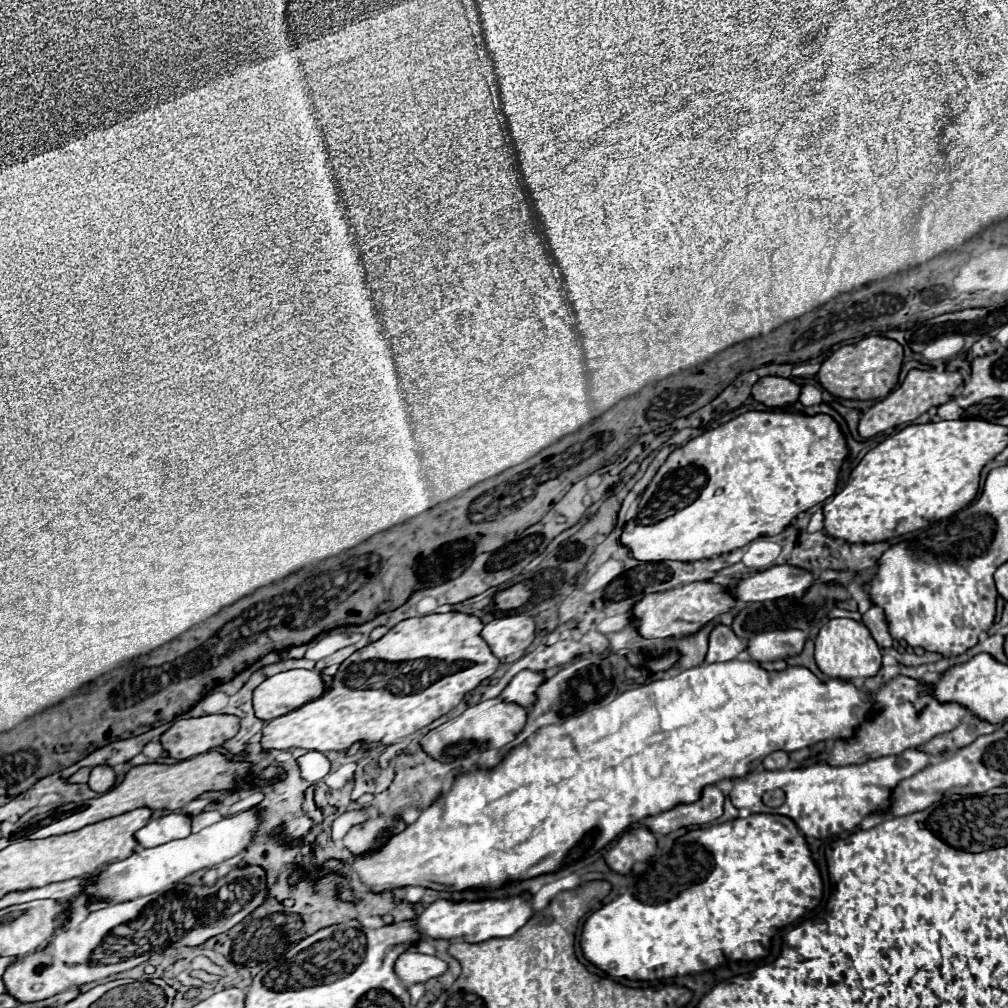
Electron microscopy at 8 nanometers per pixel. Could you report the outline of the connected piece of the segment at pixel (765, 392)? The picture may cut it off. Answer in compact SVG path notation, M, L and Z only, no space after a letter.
M766 376L756 382L752 388L754 400L760 400L768 408L784 406L788 402L796 402L800 396L800 386L796 386L790 378L778 378L778 376Z

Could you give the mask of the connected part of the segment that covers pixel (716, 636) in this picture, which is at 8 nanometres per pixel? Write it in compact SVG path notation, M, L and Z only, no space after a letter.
M716 626L710 634L710 648L706 662L728 662L734 660L740 652L746 652L746 644L732 632L728 626Z

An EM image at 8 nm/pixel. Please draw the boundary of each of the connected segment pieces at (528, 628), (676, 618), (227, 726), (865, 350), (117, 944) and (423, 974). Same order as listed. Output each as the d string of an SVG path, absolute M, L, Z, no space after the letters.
M512 614L484 626L482 638L500 662L516 662L534 640L534 620L526 614Z
M710 580L684 584L670 592L662 594L648 594L634 606L634 620L638 624L638 632L644 638L684 638L696 634L716 616L732 610L736 604L736 596L726 586L714 584Z
M226 714L176 720L162 734L162 746L172 758L186 760L210 748L222 746L228 738L232 738L238 732L238 728L240 720L236 716Z
M868 336L856 344L840 346L832 356L822 364L818 372L820 384L838 398L846 400L882 400L898 384L898 374L902 366L902 346L894 340L882 336Z
M142 896L130 902L122 902L116 906L108 906L104 910L92 912L88 914L88 918L78 924L78 928L72 930L62 930L58 932L44 948L38 948L34 954L22 958L20 962L12 964L6 972L4 972L4 984L6 984L6 992L16 998L18 1002L36 1002L36 1000L44 1000L50 998L54 994L60 994L64 990L68 990L70 986L82 986L86 982L94 982L94 980L102 980L108 978L110 974L116 972L124 972L128 968L134 968L138 964L142 964L142 958L130 958L128 954L134 950L142 950L138 944L134 948L128 950L128 922L140 918L140 914L154 902L154 896Z
M406 950L396 960L394 970L402 982L406 986L410 986L415 983L425 983L430 978L442 976L448 970L448 966L444 960L440 960L436 956L426 956L426 954Z

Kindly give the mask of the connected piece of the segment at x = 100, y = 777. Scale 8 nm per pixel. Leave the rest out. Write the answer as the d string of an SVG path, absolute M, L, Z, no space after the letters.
M96 766L96 768L92 768L88 786L90 786L94 792L104 794L104 792L108 792L114 784L116 784L116 774L114 774L114 770L112 770L110 766Z

